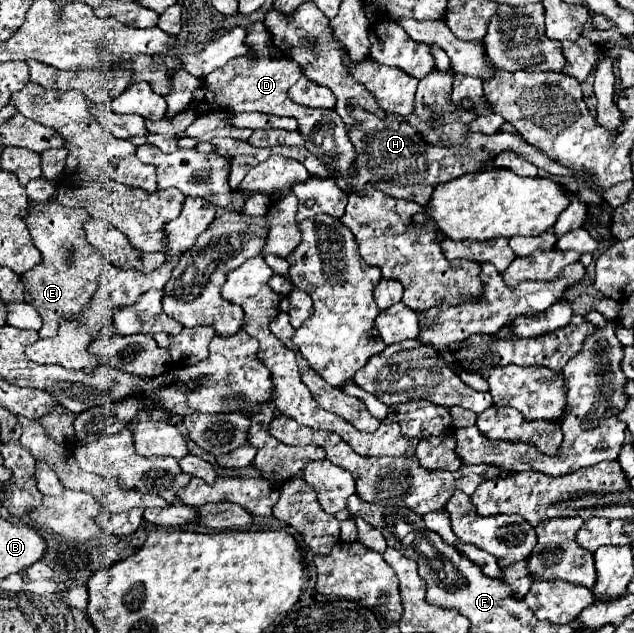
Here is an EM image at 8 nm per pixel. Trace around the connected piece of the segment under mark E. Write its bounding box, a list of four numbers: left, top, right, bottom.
[22,202,108,338]

